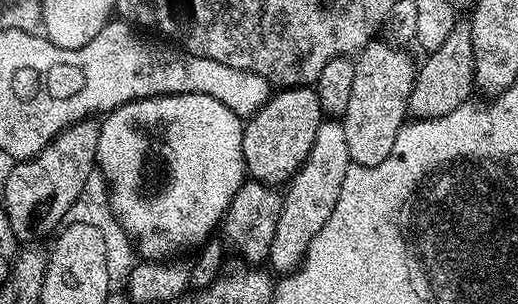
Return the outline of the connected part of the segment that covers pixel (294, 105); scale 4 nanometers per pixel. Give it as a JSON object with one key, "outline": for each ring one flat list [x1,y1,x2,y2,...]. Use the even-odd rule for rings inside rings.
{"outline":[[299,85,285,87,274,92,259,111,255,111,252,117,244,122,243,131,243,159,245,160,246,174,252,180,262,181,265,185,274,187,284,186,299,171,299,167,307,159,311,151,311,143,315,143,315,131,321,125,323,112,320,107,320,99,316,88]]}

